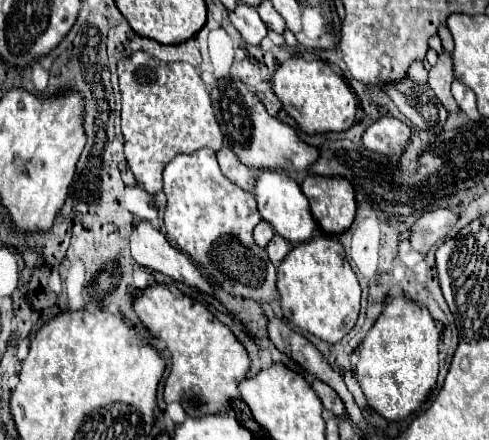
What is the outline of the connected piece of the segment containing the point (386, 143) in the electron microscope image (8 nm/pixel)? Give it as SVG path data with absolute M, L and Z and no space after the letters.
M385 116L367 128L363 134L363 146L385 156L401 156L411 132L413 128L405 126L401 120Z

